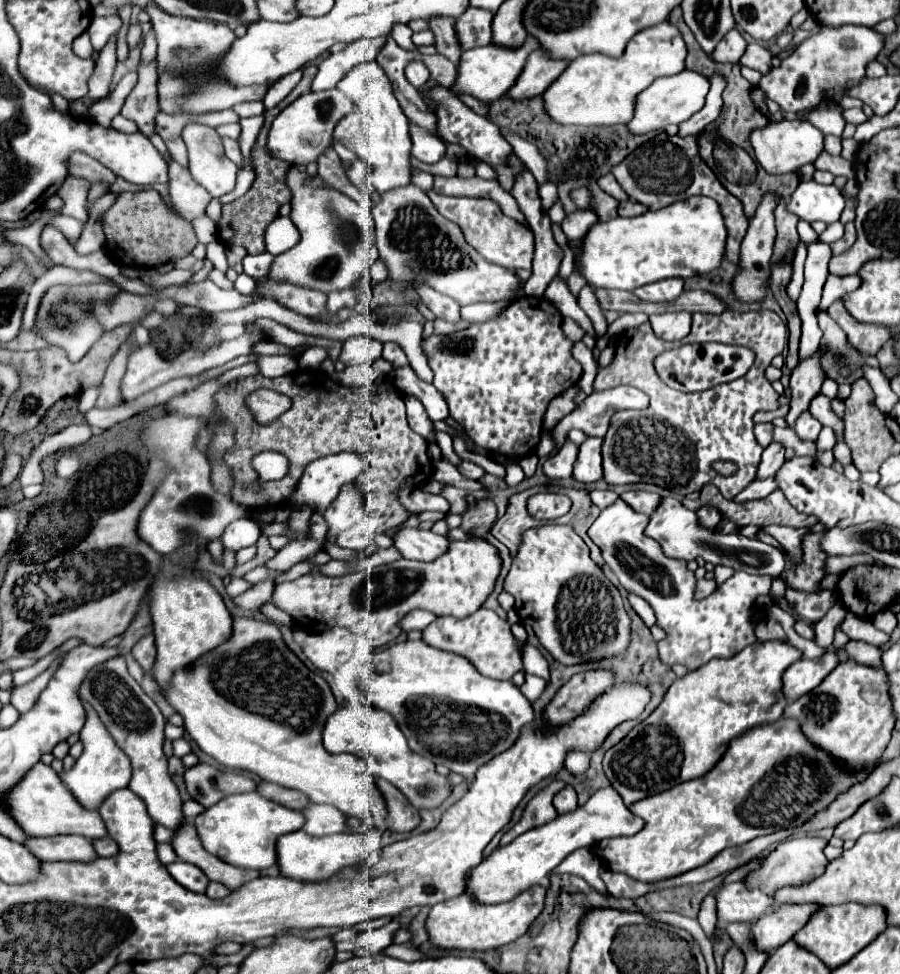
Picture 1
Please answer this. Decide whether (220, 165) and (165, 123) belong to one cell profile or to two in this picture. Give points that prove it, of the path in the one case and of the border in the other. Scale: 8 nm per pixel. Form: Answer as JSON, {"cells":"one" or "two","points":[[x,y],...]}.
{"cells":"two","points":[[189,167],[187,146],[186,143],[183,141],[182,132],[183,127],[185,127],[187,123],[191,123],[194,121]]}

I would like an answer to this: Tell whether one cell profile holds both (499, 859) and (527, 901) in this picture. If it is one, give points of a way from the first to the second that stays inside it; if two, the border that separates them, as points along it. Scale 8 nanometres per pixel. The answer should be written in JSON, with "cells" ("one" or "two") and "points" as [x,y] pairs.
{"cells":"two","points":[[464,893],[469,895],[470,902],[473,902],[476,906],[483,906],[509,902],[532,886],[547,887]]}

